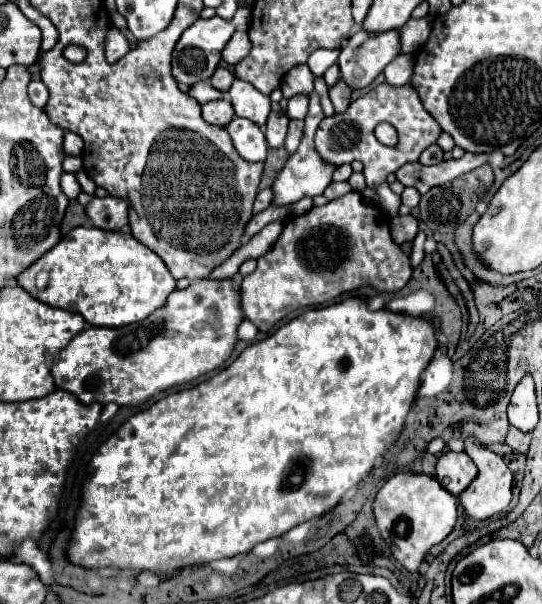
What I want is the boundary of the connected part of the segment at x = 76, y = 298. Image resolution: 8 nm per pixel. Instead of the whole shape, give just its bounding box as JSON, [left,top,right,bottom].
[18,226,176,328]

